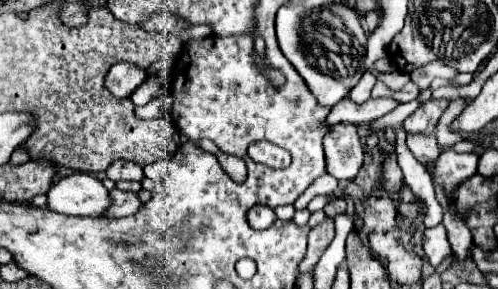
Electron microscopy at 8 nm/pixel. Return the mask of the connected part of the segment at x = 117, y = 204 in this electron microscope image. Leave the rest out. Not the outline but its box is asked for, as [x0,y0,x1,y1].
[104,189,142,219]

